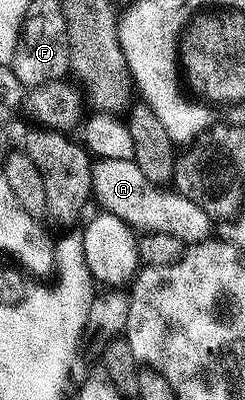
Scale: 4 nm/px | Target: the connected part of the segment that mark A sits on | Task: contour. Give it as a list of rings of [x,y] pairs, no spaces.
[[[132,159],[96,160],[91,169],[91,194],[104,212],[115,214],[136,232],[169,233],[169,237],[177,237],[184,245],[203,243],[212,238],[213,220],[207,216],[205,209],[201,209],[201,205],[193,205],[193,201],[177,189],[151,183]]]

